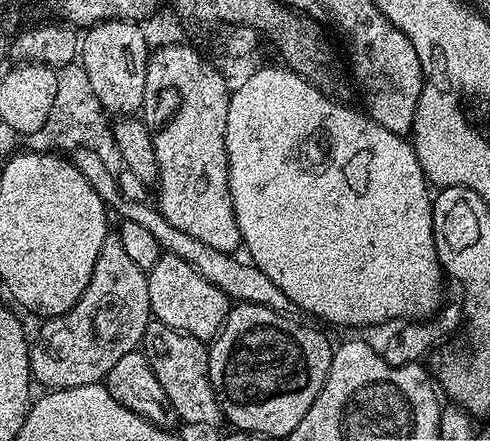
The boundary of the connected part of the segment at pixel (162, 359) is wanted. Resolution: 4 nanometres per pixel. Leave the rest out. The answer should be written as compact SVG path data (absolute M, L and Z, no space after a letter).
M149 320L144 339L142 352L162 383L170 403L174 403L174 411L181 422L188 425L216 425L222 421L220 404L210 379L208 366L209 346L203 341L194 339L194 335L186 335L174 327L166 327L166 323Z

